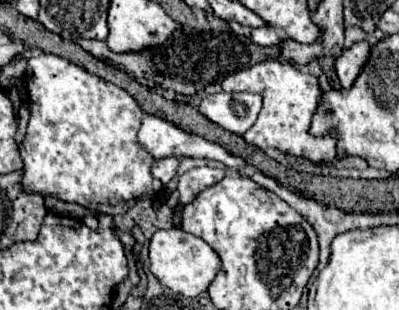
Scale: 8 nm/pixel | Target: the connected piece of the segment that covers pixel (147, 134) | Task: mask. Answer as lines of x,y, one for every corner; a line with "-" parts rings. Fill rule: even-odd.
145,115
143,117
143,125
139,129
139,141
141,145
155,157
155,159
163,159
163,157
205,157
205,159
215,159
215,161
221,161
223,165
227,165
231,171
235,173
241,173
243,167
247,167
247,161
243,161
243,157
235,157
233,153
227,153
227,149
223,149
221,145
215,145
213,141
207,141
195,133
189,133
157,115

